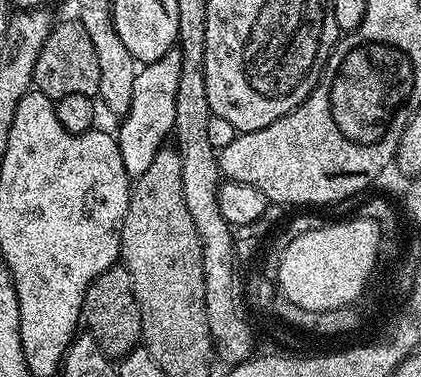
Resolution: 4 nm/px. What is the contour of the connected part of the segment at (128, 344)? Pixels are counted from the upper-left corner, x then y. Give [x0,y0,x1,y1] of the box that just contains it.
[83,264,141,359]

